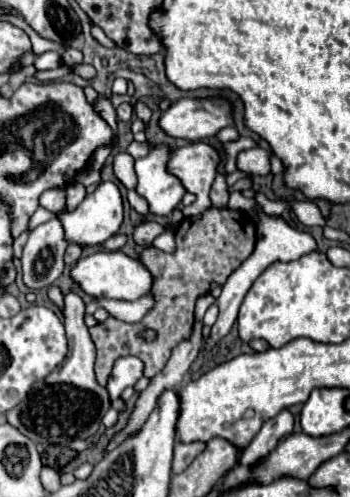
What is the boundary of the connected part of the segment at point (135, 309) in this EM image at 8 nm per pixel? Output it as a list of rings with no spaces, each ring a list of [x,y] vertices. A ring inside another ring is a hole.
[[[143,296],[143,298],[133,300],[133,302],[99,298],[99,300],[91,300],[89,304],[86,304],[85,312],[93,315],[93,312],[97,308],[105,308],[117,320],[123,320],[123,322],[139,322],[145,316],[145,312],[151,310],[151,306],[153,306],[153,298],[151,296]]]

